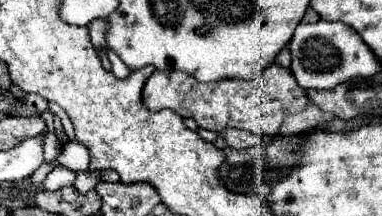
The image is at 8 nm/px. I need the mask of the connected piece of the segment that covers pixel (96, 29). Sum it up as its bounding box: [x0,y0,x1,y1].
[89,20,109,54]

